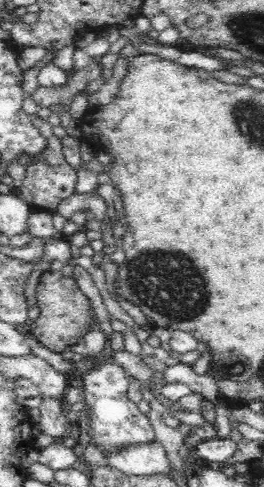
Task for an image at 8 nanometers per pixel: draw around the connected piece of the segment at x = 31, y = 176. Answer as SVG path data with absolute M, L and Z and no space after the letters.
M30 114L28 119L30 119L32 126L37 128L40 134L50 141L50 146L44 150L44 154L40 154L34 158L33 161L26 166L26 174L24 174L24 178L22 178L22 182L20 182L20 188L18 188L16 192L18 192L20 198L34 210L54 212L64 198L76 191L77 168L66 161L61 138L54 135L52 124L50 124L46 118L38 116L38 114Z

